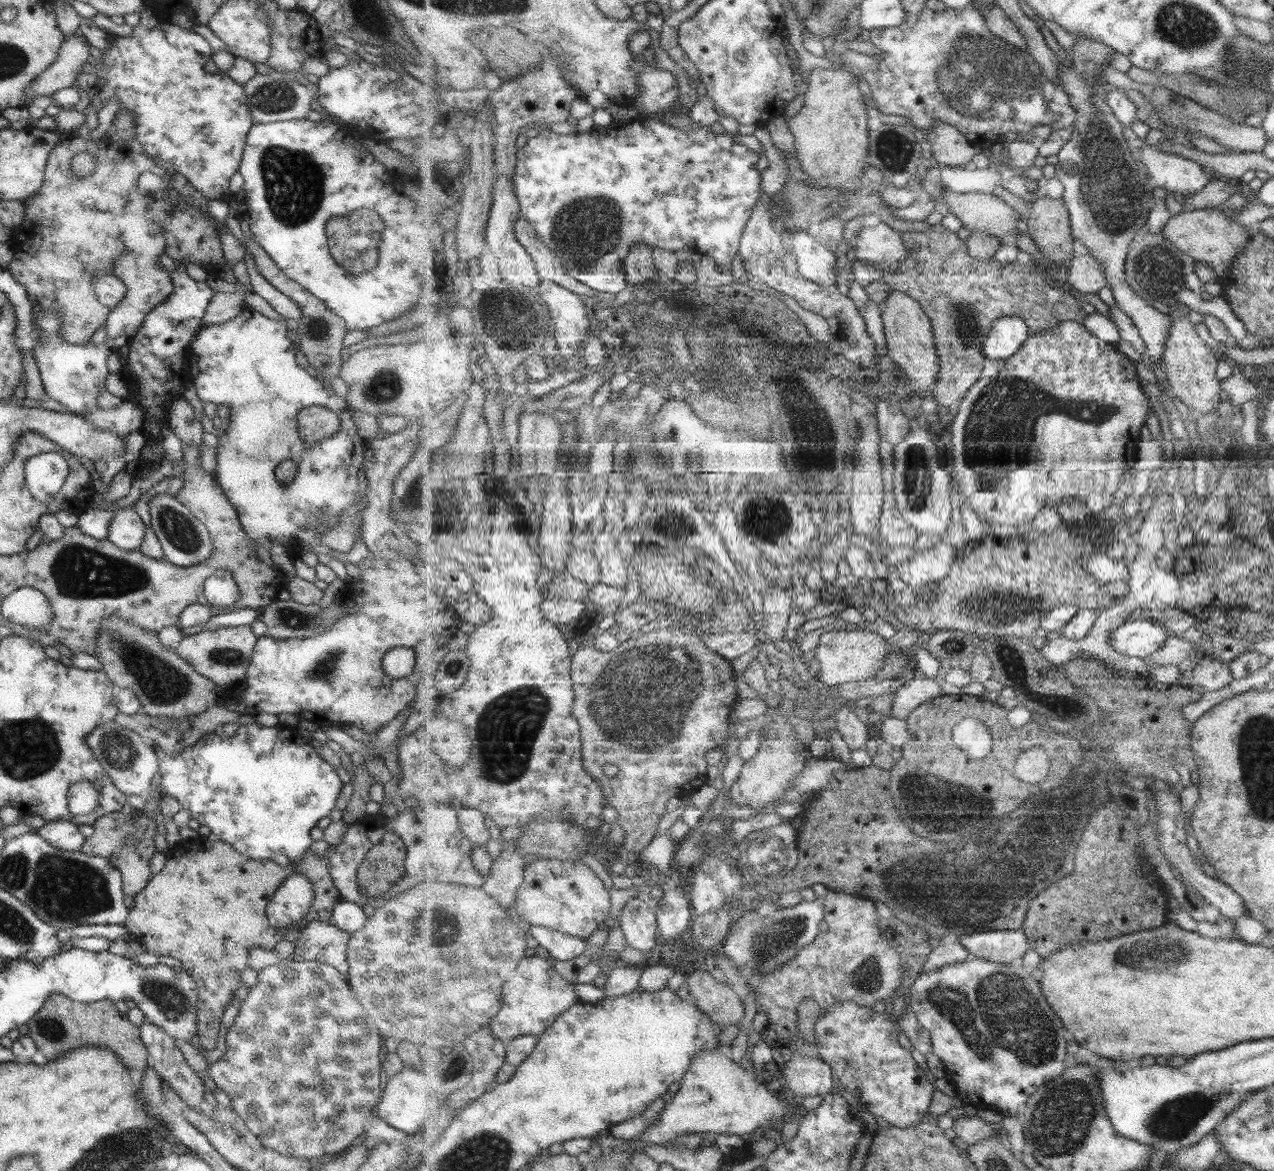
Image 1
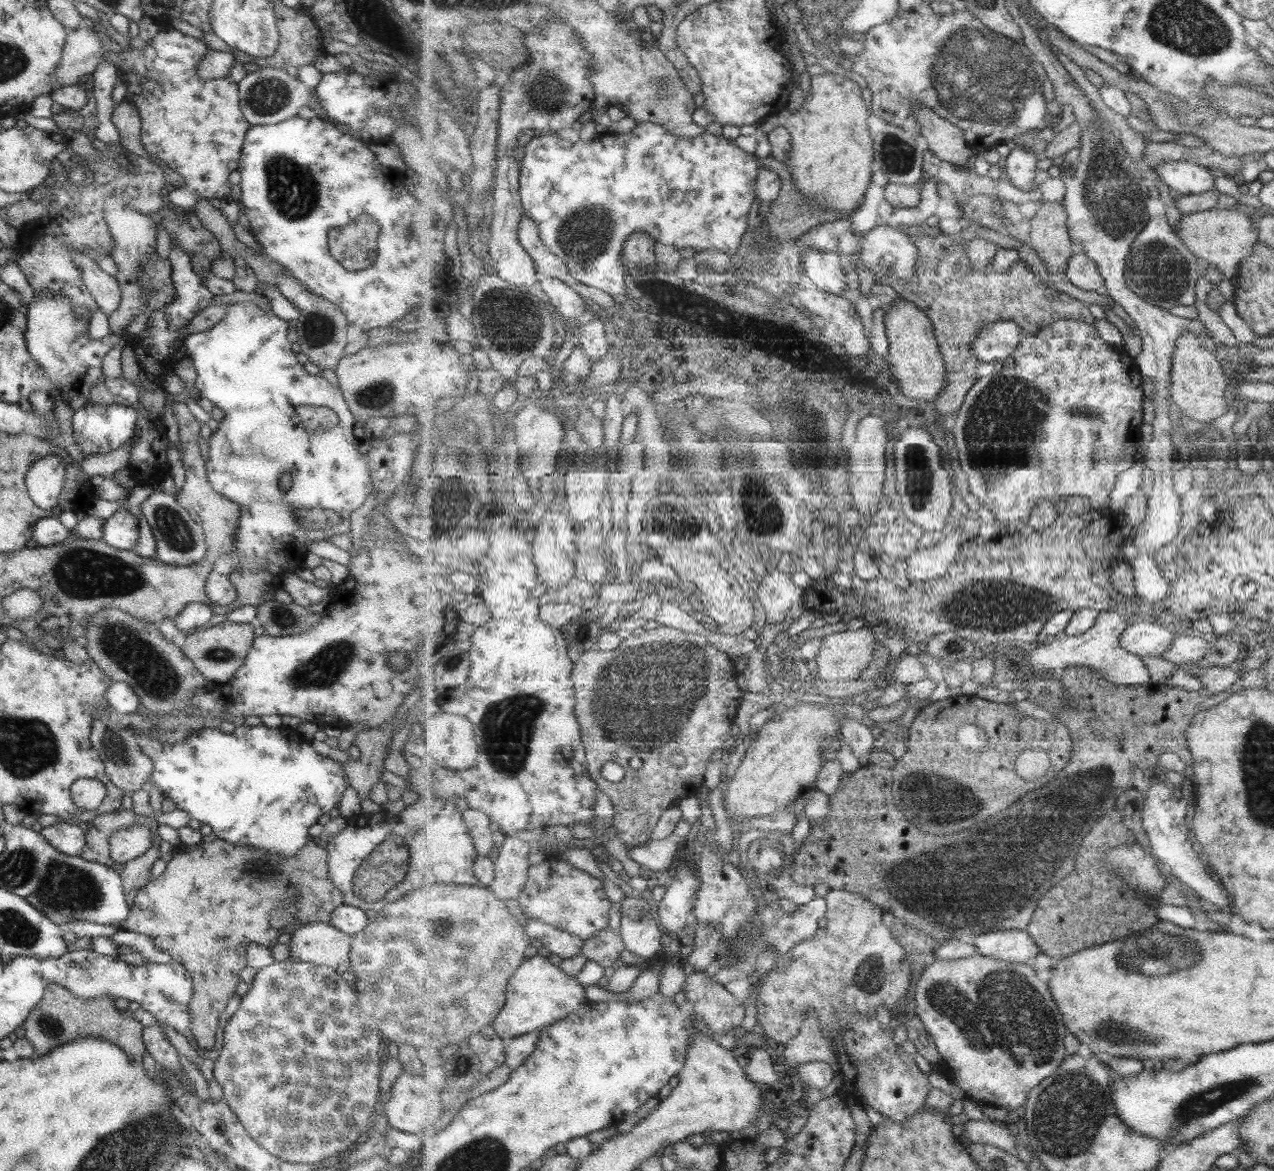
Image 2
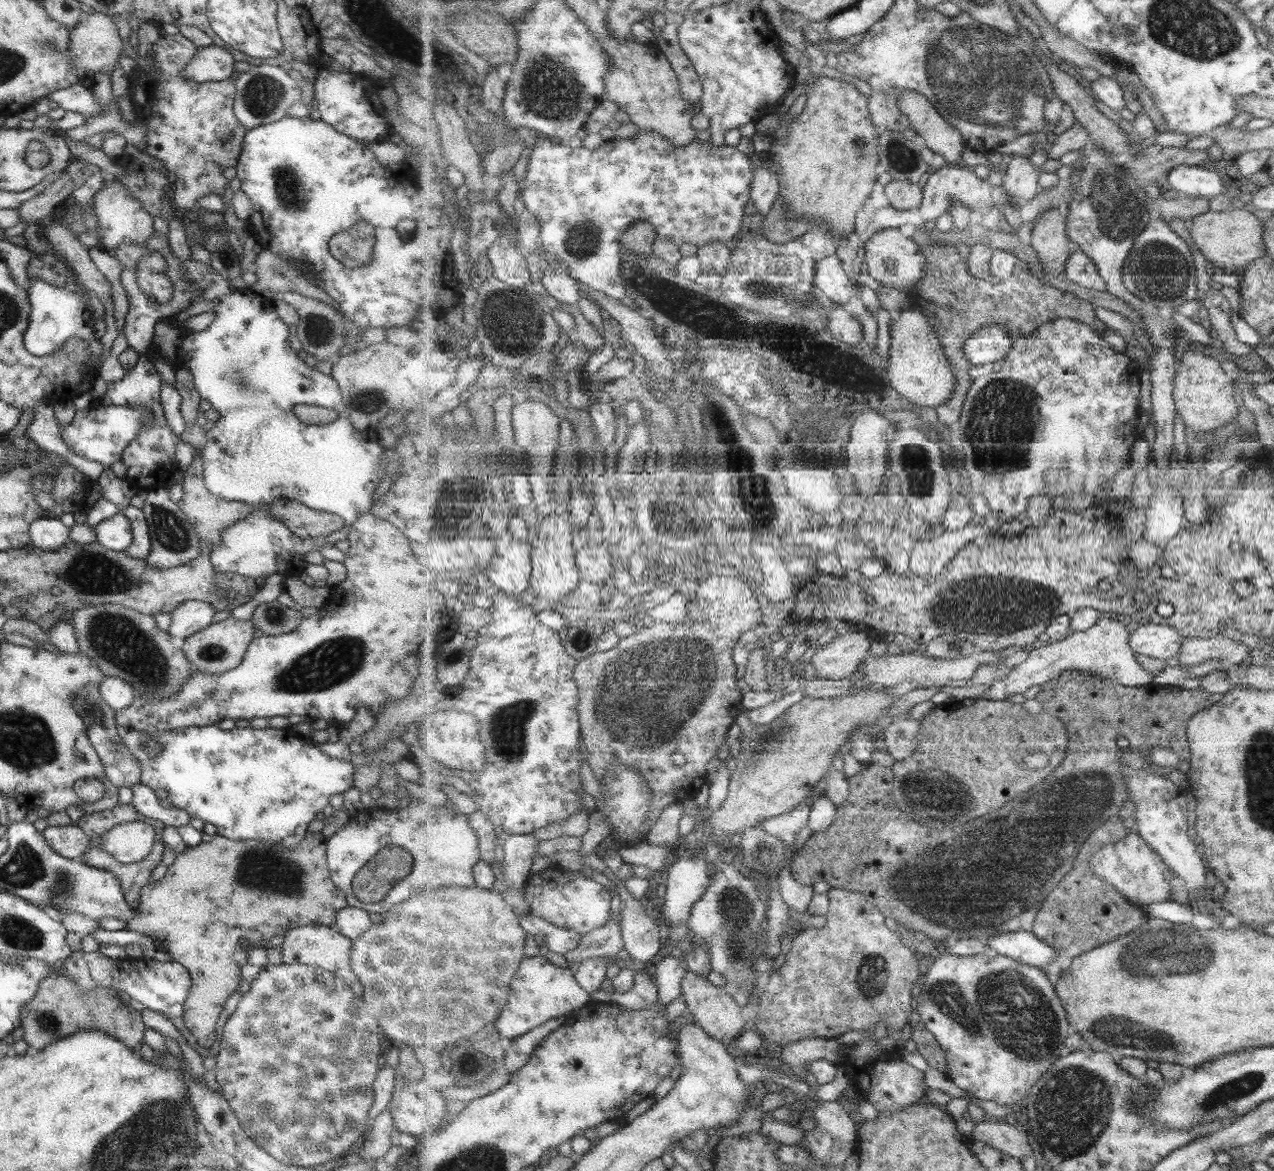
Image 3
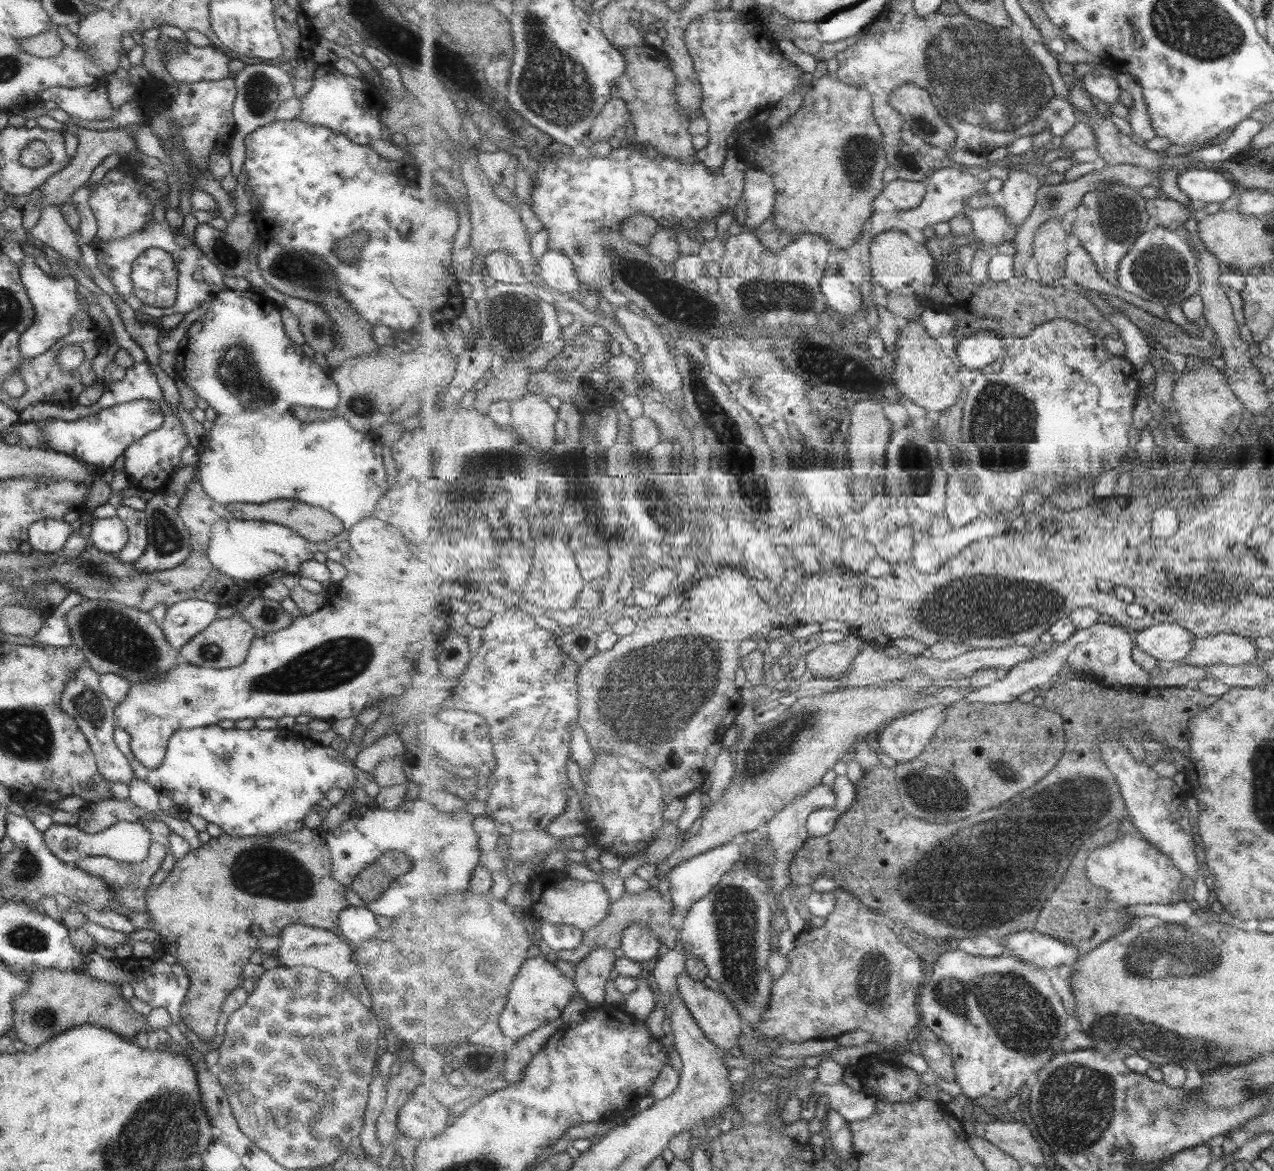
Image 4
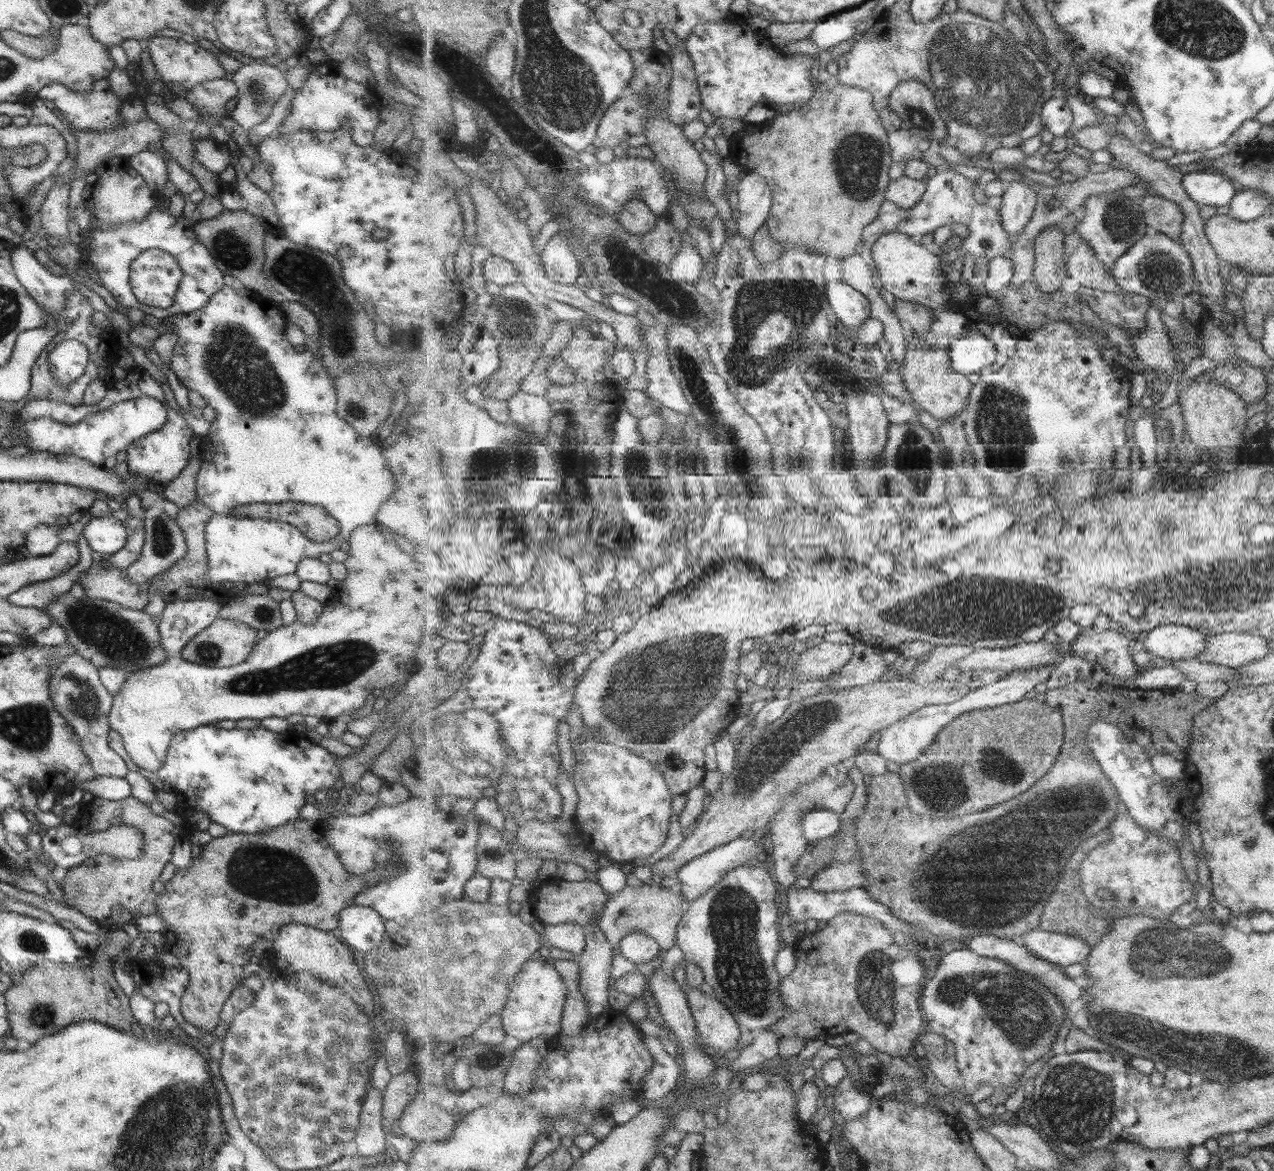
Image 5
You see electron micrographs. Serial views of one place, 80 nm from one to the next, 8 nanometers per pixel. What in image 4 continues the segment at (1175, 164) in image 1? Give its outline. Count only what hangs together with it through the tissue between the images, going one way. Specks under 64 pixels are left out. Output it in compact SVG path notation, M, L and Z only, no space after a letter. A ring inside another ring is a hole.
M1184 167L1178 178L1179 188L1191 198L1193 203L1201 205L1219 202L1230 206L1233 195L1231 182L1226 174L1208 169Z

